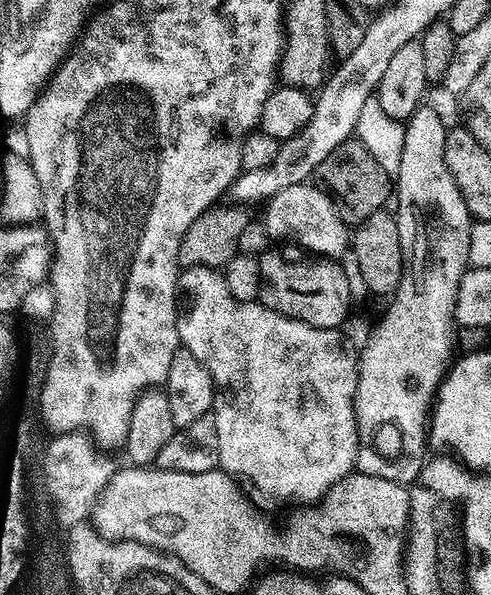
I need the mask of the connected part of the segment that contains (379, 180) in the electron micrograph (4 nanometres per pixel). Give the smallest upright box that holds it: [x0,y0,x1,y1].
[315,139,395,227]

